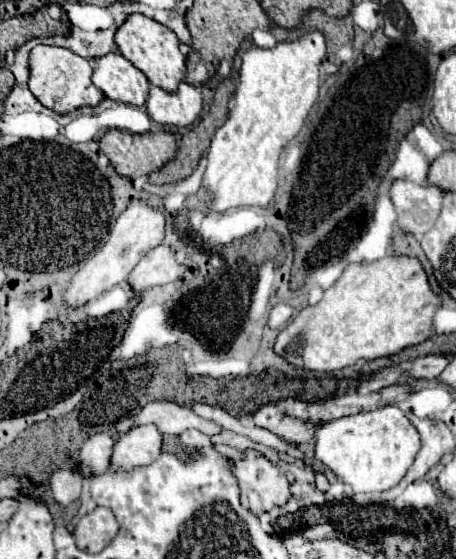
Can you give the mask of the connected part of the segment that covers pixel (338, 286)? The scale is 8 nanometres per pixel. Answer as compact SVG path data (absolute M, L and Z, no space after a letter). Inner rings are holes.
M387 256L387 258L377 260L377 262L371 262L371 264L351 264L351 266L347 266L347 268L343 270L341 278L339 278L331 288L325 290L325 294L323 294L323 298L321 298L319 304L303 308L303 310L293 318L293 322L291 322L285 330L279 332L273 350L275 350L277 356L285 358L285 360L287 360L289 364L293 364L295 368L299 368L299 360L301 360L301 366L303 366L305 370L311 370L311 372L333 372L333 370L341 370L341 368L347 368L347 366L357 364L359 360L375 360L375 358L383 358L383 356L393 356L393 354L403 352L403 350L409 348L409 346L415 346L415 344L425 342L425 340L433 334L433 330L431 330L431 320L433 320L437 308L439 308L439 296L431 290L429 280L427 280L427 274L425 274L425 270L421 268L421 262L419 262L417 258L413 258L413 256Z

